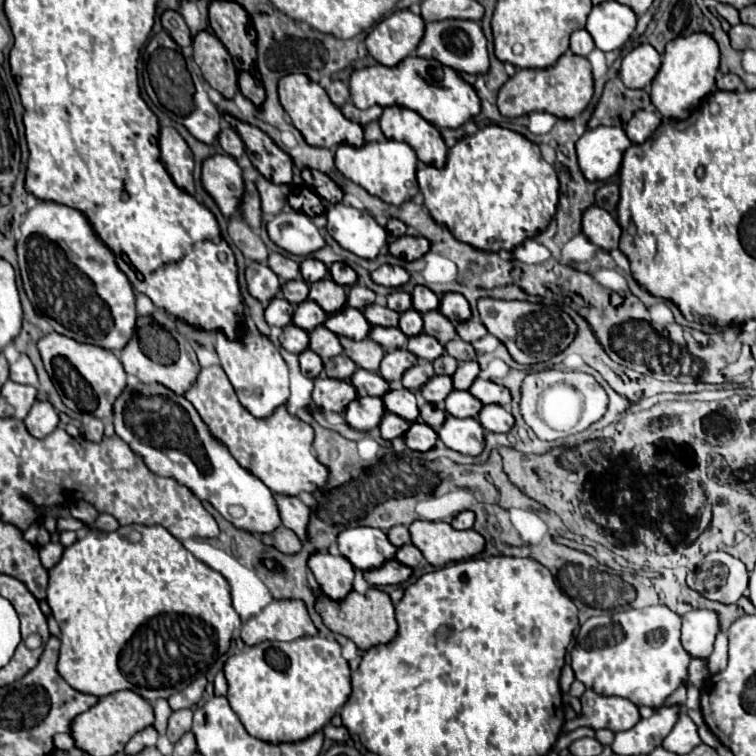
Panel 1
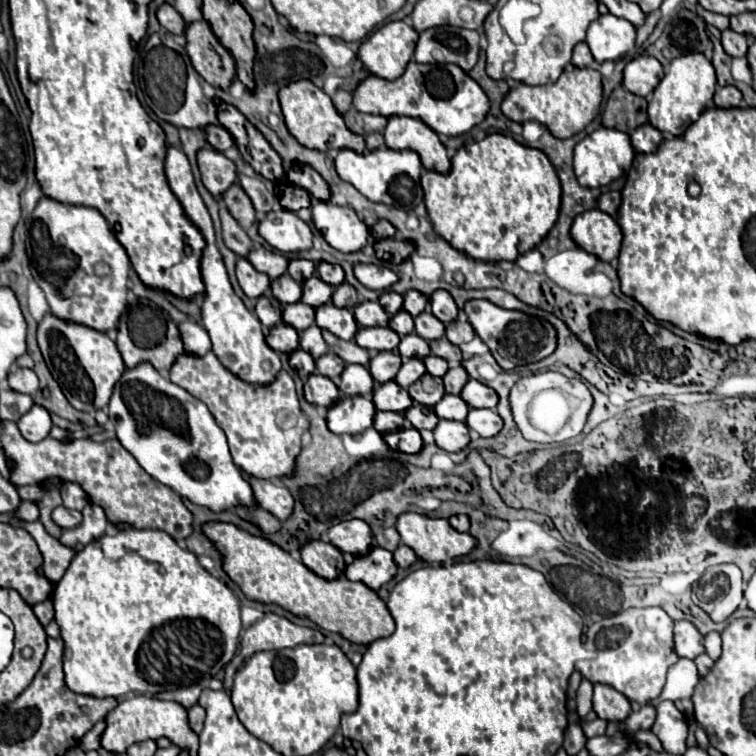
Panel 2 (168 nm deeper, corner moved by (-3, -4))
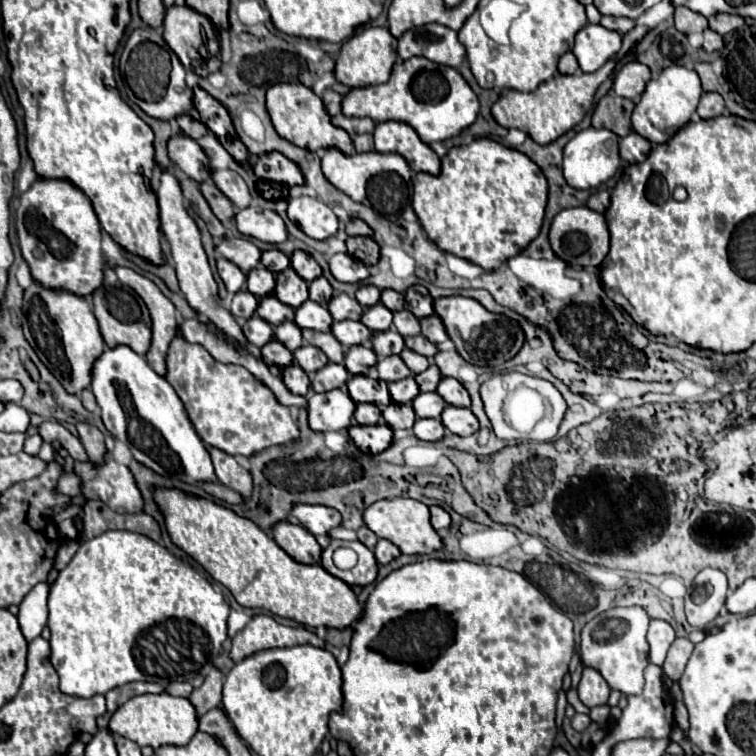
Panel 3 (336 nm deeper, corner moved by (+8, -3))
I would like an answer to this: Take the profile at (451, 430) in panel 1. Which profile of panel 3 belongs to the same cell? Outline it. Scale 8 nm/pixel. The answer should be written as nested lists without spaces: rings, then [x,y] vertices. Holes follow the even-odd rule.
[[[415,419],[413,433],[421,441],[439,441],[445,435],[445,427],[439,419]]]

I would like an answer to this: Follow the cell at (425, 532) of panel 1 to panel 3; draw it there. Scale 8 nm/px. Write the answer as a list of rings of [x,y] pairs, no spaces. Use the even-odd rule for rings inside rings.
[[[395,497],[395,499],[375,501],[373,505],[369,505],[363,511],[363,521],[377,537],[389,539],[405,555],[423,555],[423,553],[431,553],[431,551],[437,551],[443,547],[441,537],[429,523],[429,507],[417,499]]]

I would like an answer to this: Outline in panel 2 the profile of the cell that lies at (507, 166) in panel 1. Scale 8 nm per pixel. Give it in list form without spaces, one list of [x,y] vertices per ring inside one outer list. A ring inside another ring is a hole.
[[[490,134],[480,142],[462,146],[454,154],[448,174],[424,172],[420,182],[424,188],[424,204],[428,206],[428,216],[436,232],[456,250],[474,260],[514,262],[520,254],[536,248],[544,240],[560,210],[560,180],[556,178],[556,170],[548,156],[536,148],[518,144],[514,138],[504,134]]]

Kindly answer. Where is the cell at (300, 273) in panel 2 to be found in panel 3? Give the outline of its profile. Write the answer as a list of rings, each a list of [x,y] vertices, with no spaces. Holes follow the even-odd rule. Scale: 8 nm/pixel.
[[[279,249],[263,251],[261,253],[261,265],[267,267],[271,273],[279,273],[279,271],[289,267],[289,257],[285,253],[281,253]]]

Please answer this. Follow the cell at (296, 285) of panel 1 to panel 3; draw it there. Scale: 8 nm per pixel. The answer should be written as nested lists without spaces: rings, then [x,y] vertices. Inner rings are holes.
[[[261,265],[257,269],[251,269],[247,273],[247,291],[253,293],[255,297],[273,295],[275,293],[275,275]]]

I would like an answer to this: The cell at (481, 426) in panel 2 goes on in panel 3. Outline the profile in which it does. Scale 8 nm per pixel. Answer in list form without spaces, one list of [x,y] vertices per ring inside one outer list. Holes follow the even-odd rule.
[[[445,405],[441,413],[441,423],[453,435],[473,435],[479,429],[479,421],[469,409],[461,409],[453,405]]]

